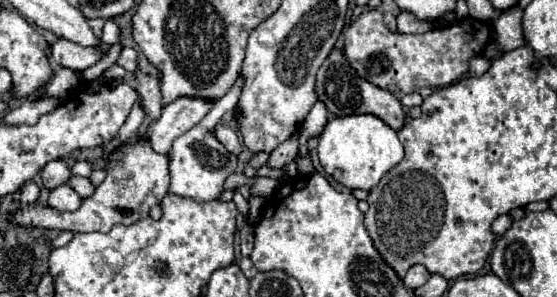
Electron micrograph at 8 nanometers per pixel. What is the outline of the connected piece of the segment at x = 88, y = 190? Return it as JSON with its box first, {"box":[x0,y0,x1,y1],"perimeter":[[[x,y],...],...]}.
{"box":[68,176,94,198],"perimeter":[[[72,176],[70,180],[68,180],[68,184],[82,196],[82,198],[86,198],[86,196],[92,196],[94,194],[94,184],[90,182],[90,178],[84,178],[84,176]]]}

